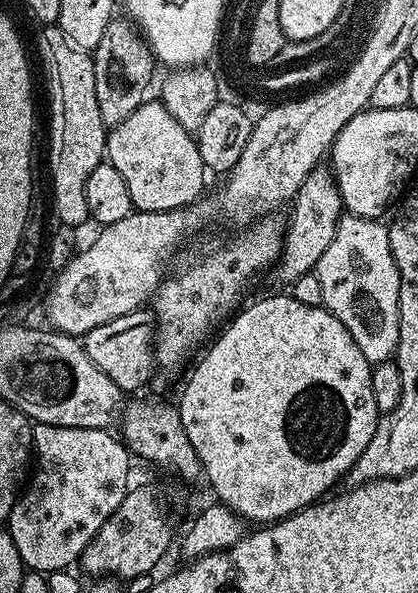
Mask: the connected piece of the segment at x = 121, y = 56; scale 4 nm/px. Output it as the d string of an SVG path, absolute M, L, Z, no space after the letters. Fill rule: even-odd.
M111 18L110 24L104 29L104 37L100 37L100 45L96 45L92 53L96 77L96 102L100 105L100 117L107 129L118 127L120 121L124 121L124 117L132 117L135 109L147 98L146 86L149 85L150 78L154 75L154 67L156 68L154 52L151 51L146 40L125 18L122 18L123 20L118 18Z

